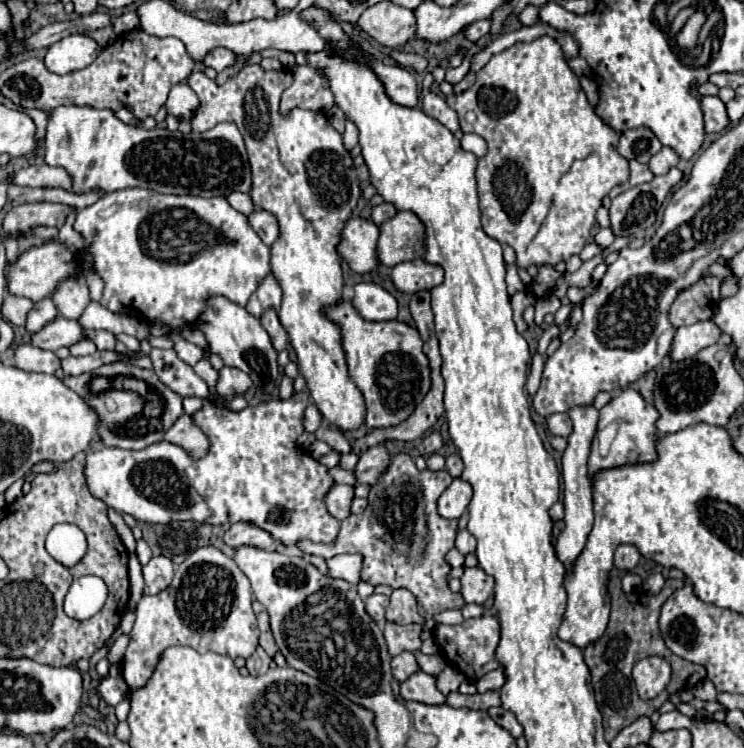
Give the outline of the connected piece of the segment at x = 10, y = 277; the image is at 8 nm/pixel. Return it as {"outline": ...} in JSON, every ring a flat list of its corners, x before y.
{"outline":[[49,242,43,246,33,246,33,248,21,252,15,262,7,264,7,268,5,268,7,290,15,296,25,296,33,302,39,302,39,300,51,296,63,278,73,276,77,272,79,272,79,264,75,260,75,254,69,252,61,242]]}

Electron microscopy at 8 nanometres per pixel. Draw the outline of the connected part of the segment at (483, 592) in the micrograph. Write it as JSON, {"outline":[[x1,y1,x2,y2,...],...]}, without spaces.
{"outline":[[465,568,465,574,461,576,461,596,465,602,485,604,493,594,493,586,493,576,485,574,481,568]]}

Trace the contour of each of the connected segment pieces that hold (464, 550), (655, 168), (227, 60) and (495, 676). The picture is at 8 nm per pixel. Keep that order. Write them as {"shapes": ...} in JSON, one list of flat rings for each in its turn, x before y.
{"shapes":[[[459,530,459,534,457,534,457,542,455,542,455,548,457,548,463,556,473,554,473,552,477,550,477,540,475,540,475,536,473,536,469,530]],[[663,146,661,152,657,152,657,154,649,160,649,168,651,168,651,172,653,172,655,176,659,176,659,174,665,174,665,172,669,172,671,168,675,168,677,162,679,162,679,156,675,154,675,150]],[[213,48,213,52,209,52,209,56,205,56,205,60,201,60,203,66,211,66,217,72,221,72,223,68,231,66,235,62,235,54,227,48]],[[493,670,493,672,487,672,481,680,477,680,477,692,489,692,489,690,501,690,501,684,505,684,505,672,499,670]]]}

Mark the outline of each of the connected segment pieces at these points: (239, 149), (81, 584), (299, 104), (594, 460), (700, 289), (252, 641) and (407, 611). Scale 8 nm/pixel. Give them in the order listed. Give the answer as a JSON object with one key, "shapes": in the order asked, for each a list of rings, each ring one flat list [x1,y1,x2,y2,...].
{"shapes":[[[67,104,49,114,45,134,45,162,61,166,73,176,73,194,95,188,113,192,123,188,149,188,161,194,227,196,233,190,249,192,251,170,245,142,233,122,221,122,213,130,195,134,195,140,167,128,145,130,127,126,111,110]],[[85,576,75,580,65,596,65,614,75,620,87,620,95,616,107,600,107,586,97,576]],[[297,66,293,84,281,96,281,112,287,114,291,108,307,108,327,112,335,102,329,88,329,80,319,68]],[[625,388,621,390,621,394,617,398,613,398,607,406,601,408,601,416,599,416,599,430,603,430,607,424,611,424,613,420,623,418,623,424,619,426,619,432,615,436,615,440,611,442,609,454,607,458,603,458,599,454,597,448,597,438,591,444,591,456,589,456,589,478,593,478,597,472,601,470,609,470,609,468,621,468,621,466,629,466,629,464,645,464,645,462,655,462,657,460,657,442,659,442,659,434,655,428,655,422,659,420,659,412,653,404,647,404,639,392]],[[703,274,699,282,681,290,669,312,671,324,679,328,701,320,709,320,719,304,719,286,721,286,719,278]],[[213,546,197,548,197,552,193,552,185,562,179,564,179,568,175,570,173,582,163,592,155,596,143,596,141,602,137,604,137,610,135,610,137,618,135,618,133,630,129,632,131,640,123,656,123,678,127,686,131,690,143,688,149,682,149,676,153,676,155,672,157,660,161,660,161,652,165,652,165,648,169,646,189,646,201,654,217,652,229,658,237,658,237,656,249,658,257,648,257,636,259,636,257,616,251,608,251,600,253,600,253,594,251,594,249,580,237,568,233,558,225,556,221,550]],[[393,590,391,594,391,604,387,608,387,620,395,622,395,624,423,624,425,620,419,616,417,612,417,602,415,596,409,590]]]}

